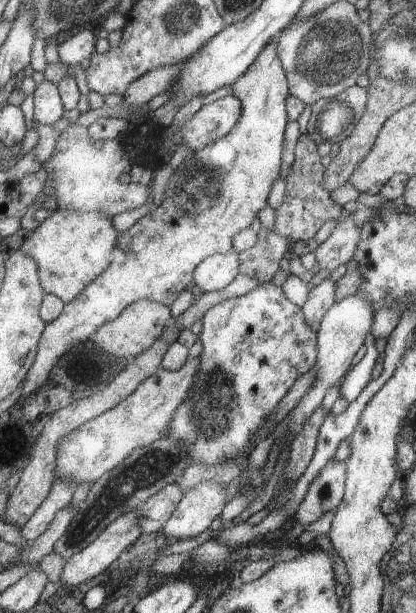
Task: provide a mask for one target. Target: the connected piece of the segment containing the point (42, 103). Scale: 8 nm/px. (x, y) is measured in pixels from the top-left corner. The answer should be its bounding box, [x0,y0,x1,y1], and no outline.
[33,81,64,124]

